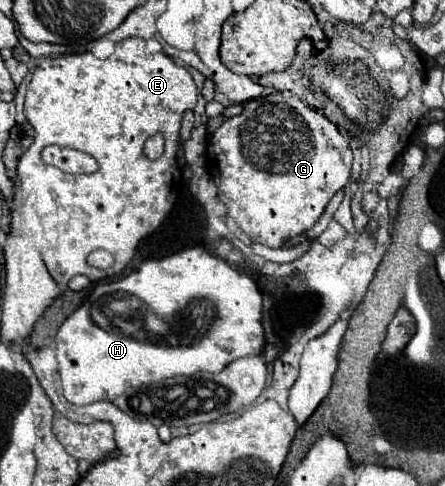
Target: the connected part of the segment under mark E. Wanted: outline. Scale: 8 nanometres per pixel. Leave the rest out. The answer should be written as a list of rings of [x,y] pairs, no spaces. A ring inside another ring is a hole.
[[[124,38],[120,42],[116,42],[116,50],[110,58],[106,60],[98,60],[92,52],[82,52],[82,54],[66,54],[66,56],[58,56],[58,58],[42,58],[38,60],[38,66],[34,68],[34,74],[32,74],[32,80],[28,84],[28,90],[26,90],[26,97],[24,102],[24,116],[27,122],[30,122],[36,136],[34,136],[34,142],[32,146],[18,158],[18,182],[20,182],[20,188],[18,194],[20,196],[20,204],[18,204],[18,212],[22,216],[22,226],[24,230],[32,236],[32,240],[36,242],[38,246],[38,252],[42,254],[44,258],[44,264],[48,266],[48,272],[52,274],[52,278],[58,282],[58,284],[68,284],[68,280],[76,274],[84,274],[88,276],[92,282],[100,280],[100,278],[108,278],[108,276],[116,276],[116,274],[122,274],[122,270],[128,266],[130,258],[136,253],[136,248],[140,244],[142,238],[155,232],[160,224],[164,223],[164,218],[168,216],[168,212],[172,210],[174,206],[174,198],[176,198],[176,186],[178,186],[178,178],[176,178],[176,172],[180,168],[180,162],[178,162],[178,150],[180,150],[180,122],[182,122],[182,116],[186,110],[194,110],[196,106],[196,98],[198,98],[198,88],[196,88],[196,82],[192,80],[190,72],[184,68],[184,66],[178,66],[170,56],[166,56],[164,52],[156,52],[156,54],[148,54],[146,50],[146,42],[142,38]],[[152,134],[164,134],[166,138],[166,152],[156,158],[156,160],[150,160],[144,156],[142,148],[144,148],[144,142],[152,136]],[[48,144],[56,144],[56,146],[66,146],[66,148],[74,148],[74,150],[80,150],[94,156],[100,164],[100,168],[92,174],[66,174],[58,168],[52,168],[52,166],[46,166],[40,158],[40,152],[44,150],[44,146]],[[96,248],[102,248],[102,250],[108,250],[114,254],[116,262],[112,268],[108,270],[98,270],[98,268],[92,268],[86,264],[86,256],[96,250]]]

